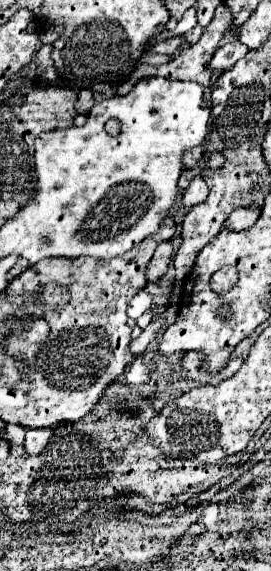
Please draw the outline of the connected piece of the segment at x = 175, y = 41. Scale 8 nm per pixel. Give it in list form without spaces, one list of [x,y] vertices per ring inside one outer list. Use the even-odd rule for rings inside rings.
[[[170,37],[170,39],[166,39],[166,41],[162,41],[162,43],[156,43],[156,45],[150,45],[148,47],[148,51],[154,51],[154,53],[164,53],[164,55],[172,55],[180,45],[184,43],[184,39],[182,37]]]

